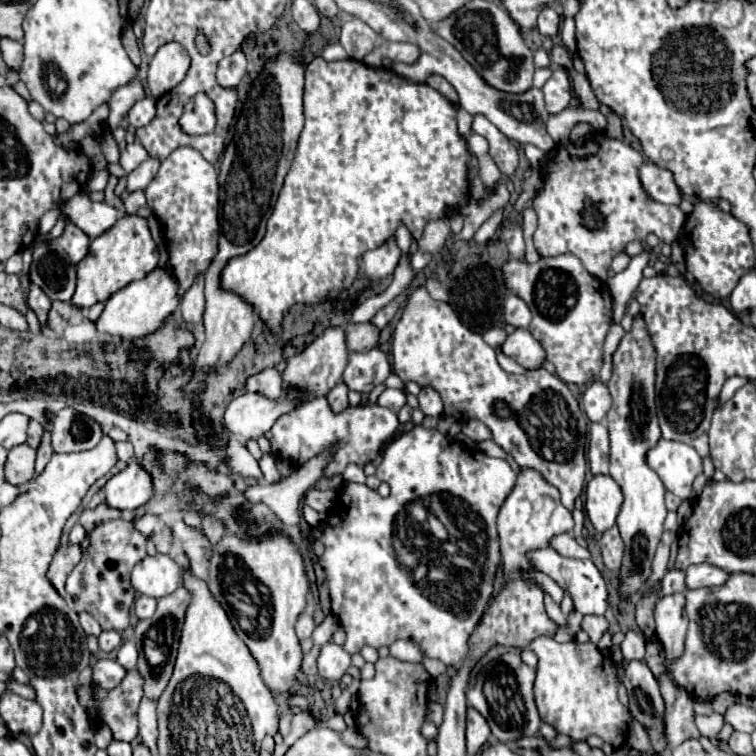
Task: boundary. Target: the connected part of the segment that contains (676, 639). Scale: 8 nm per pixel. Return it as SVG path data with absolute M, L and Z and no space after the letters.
M675 593L661 597L655 605L655 623L657 623L657 639L663 645L667 661L675 661L683 655L687 625L683 619L685 595Z

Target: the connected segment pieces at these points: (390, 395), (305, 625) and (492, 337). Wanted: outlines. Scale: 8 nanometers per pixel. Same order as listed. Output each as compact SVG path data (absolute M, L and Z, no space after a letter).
M385 389L381 395L379 395L379 399L377 399L377 403L381 405L381 407L387 407L387 409L391 409L393 413L397 413L403 405L405 405L405 393L401 391L401 389Z
M301 613L299 619L297 619L297 625L295 625L297 637L299 637L299 639L307 639L307 637L311 637L313 629L315 629L315 621L313 621L313 617L307 615L307 613Z
M493 327L493 329L489 329L489 331L483 335L483 339L485 339L487 345L491 345L491 347L495 349L495 347L499 347L499 345L505 341L505 335L507 335L507 333L505 333L503 329Z

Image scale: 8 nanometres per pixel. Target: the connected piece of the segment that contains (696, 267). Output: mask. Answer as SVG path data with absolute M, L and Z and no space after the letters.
M697 201L693 205L677 241L685 251L687 271L695 275L701 289L713 299L729 297L739 279L755 267L755 251L747 225L731 213L723 213L713 201Z

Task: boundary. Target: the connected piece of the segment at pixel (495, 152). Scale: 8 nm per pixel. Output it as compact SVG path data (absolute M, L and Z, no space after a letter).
M477 115L473 121L473 131L487 137L489 141L489 153L495 159L497 167L505 177L511 177L517 171L519 165L519 155L517 147L495 127L485 115Z

